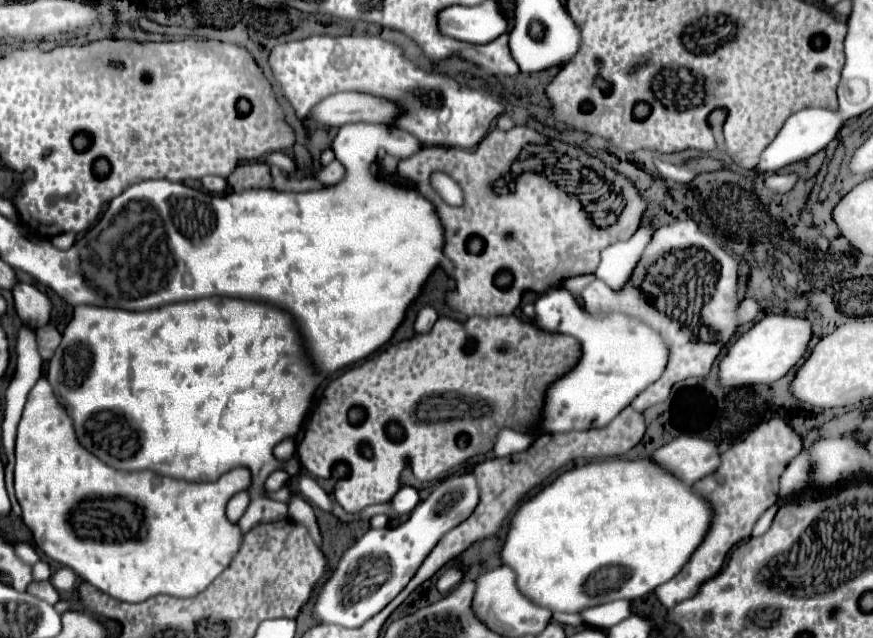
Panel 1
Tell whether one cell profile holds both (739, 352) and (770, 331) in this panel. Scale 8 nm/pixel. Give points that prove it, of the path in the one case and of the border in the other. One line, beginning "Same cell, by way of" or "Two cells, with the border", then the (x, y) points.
Same cell, by way of (757, 347)

